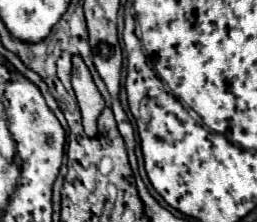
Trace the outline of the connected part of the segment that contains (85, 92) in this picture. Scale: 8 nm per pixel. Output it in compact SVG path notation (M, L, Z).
M73 56L73 90L77 94L77 102L83 116L83 128L87 136L97 134L97 118L103 110L103 96L99 94L89 68L85 66L81 56Z

